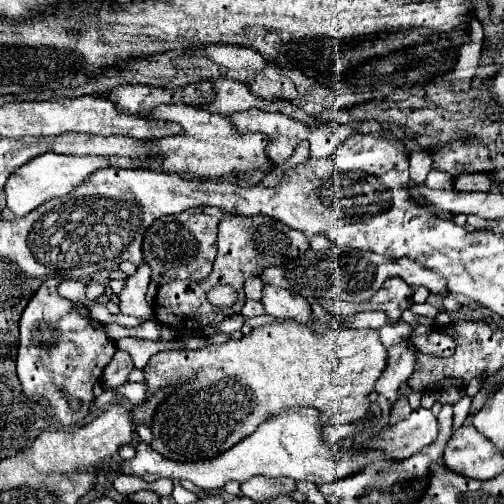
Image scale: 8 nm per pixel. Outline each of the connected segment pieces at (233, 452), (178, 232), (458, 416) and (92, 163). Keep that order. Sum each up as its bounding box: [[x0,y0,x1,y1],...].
[[118,407,384,491],[142,207,224,285],[452,395,471,430],[4,153,110,217]]

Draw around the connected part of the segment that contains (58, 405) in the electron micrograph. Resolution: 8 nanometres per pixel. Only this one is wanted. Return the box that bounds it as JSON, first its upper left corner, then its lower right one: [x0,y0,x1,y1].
[16,279,116,425]

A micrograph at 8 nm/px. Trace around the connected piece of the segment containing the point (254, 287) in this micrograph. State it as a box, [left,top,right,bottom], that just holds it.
[244,277,264,301]

